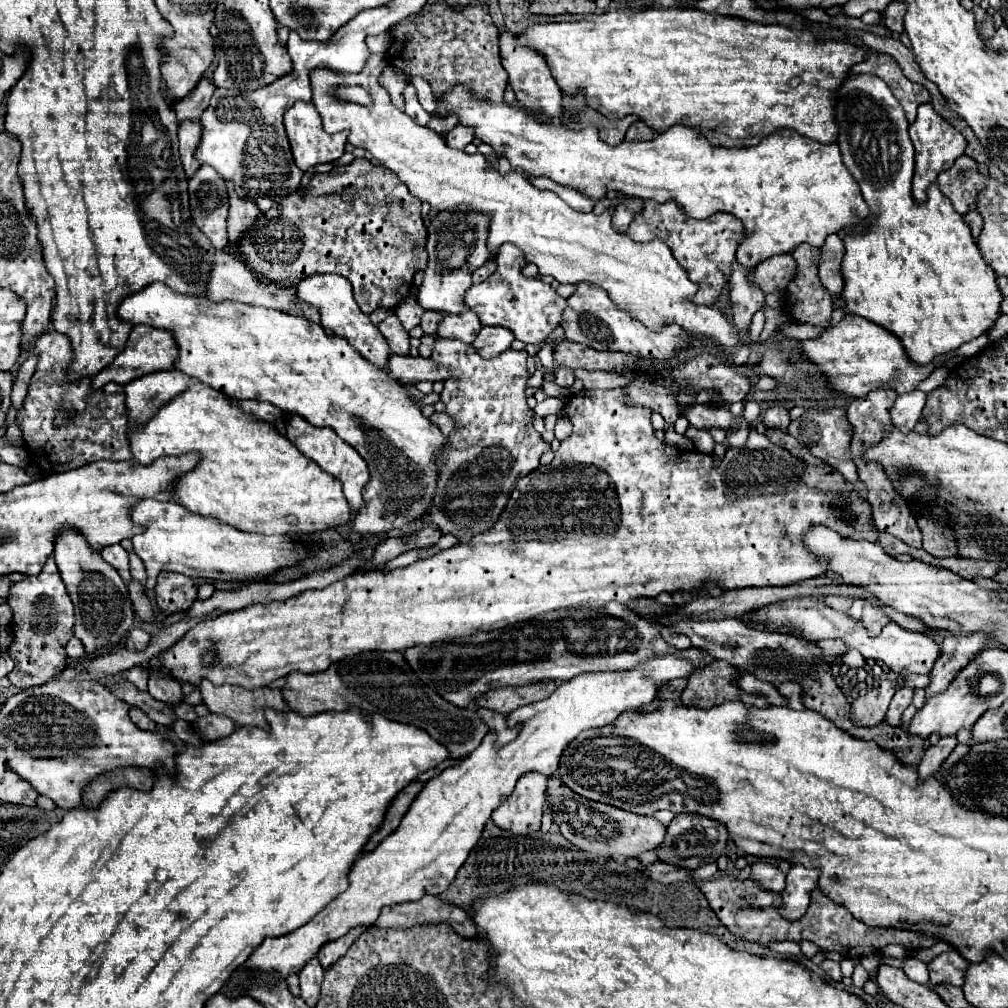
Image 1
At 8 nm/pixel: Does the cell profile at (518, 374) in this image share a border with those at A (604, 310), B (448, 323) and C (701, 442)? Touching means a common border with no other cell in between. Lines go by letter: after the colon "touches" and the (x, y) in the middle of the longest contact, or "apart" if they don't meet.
A: apart
B: touches (455, 338)
C: apart

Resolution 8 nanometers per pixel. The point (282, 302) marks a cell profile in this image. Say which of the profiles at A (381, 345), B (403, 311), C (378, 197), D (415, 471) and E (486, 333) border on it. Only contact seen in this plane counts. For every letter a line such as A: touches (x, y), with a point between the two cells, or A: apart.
A: touches (307, 304)
B: apart
C: touches (266, 281)
D: touches (263, 306)
E: apart

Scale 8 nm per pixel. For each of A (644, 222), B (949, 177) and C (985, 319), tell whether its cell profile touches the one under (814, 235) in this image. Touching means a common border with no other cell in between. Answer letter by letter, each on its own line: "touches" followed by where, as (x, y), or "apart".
A: touches (704, 218)
B: apart
C: touches (858, 186)

